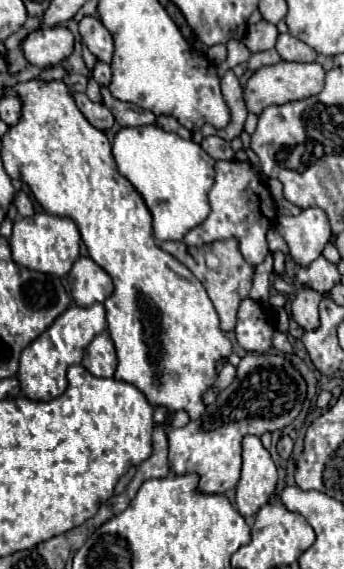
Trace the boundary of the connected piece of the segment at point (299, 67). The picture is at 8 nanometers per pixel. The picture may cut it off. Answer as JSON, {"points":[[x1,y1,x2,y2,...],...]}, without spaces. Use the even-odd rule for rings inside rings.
{"points":[[280,61,274,65,260,67,254,71,254,75,246,81,244,87,244,103,248,113,260,115,262,109,268,105,284,105,290,101,306,99,312,95,318,95,324,87,324,69,318,63,290,63,290,61]]}

